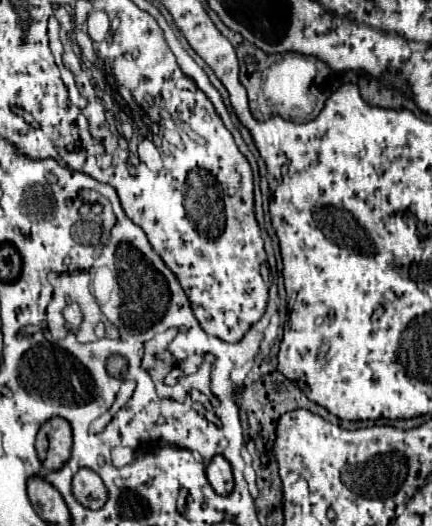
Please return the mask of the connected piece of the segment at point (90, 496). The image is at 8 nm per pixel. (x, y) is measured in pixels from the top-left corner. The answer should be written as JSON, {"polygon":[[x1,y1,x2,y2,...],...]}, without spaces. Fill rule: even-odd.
{"polygon":[[79,469,75,473,73,495,87,509,101,509,109,497,103,479,91,469]]}

